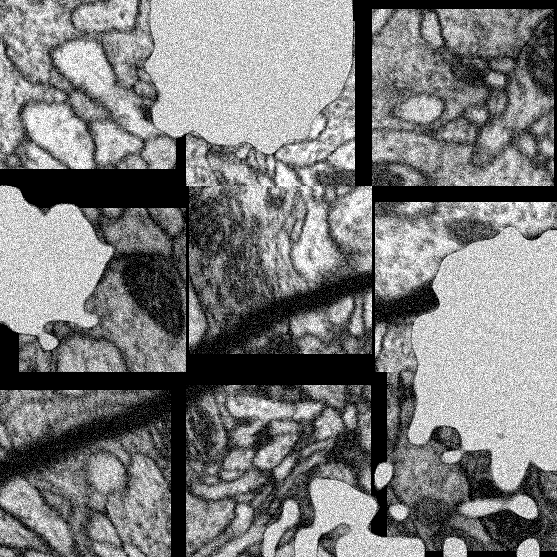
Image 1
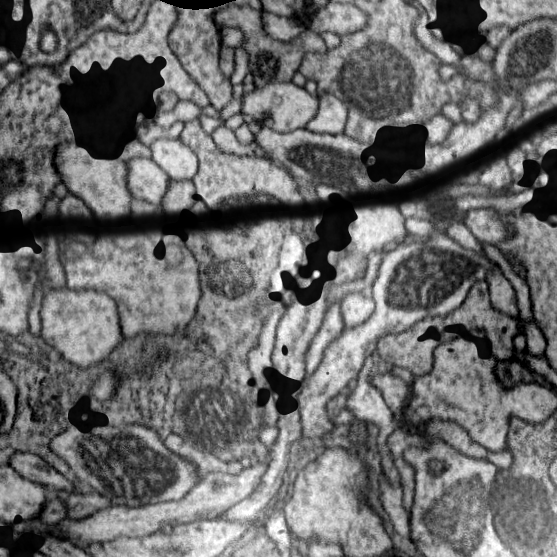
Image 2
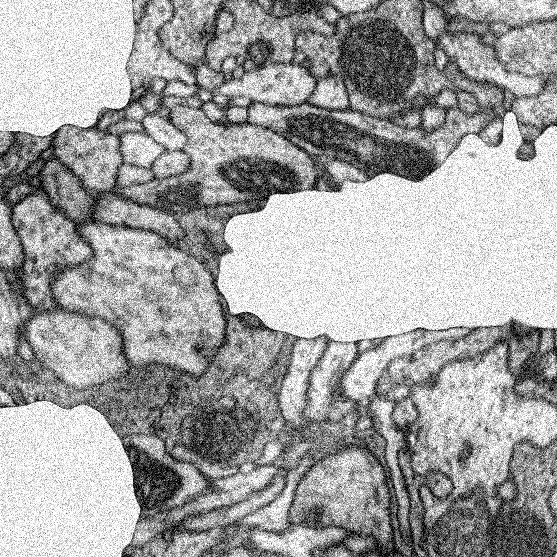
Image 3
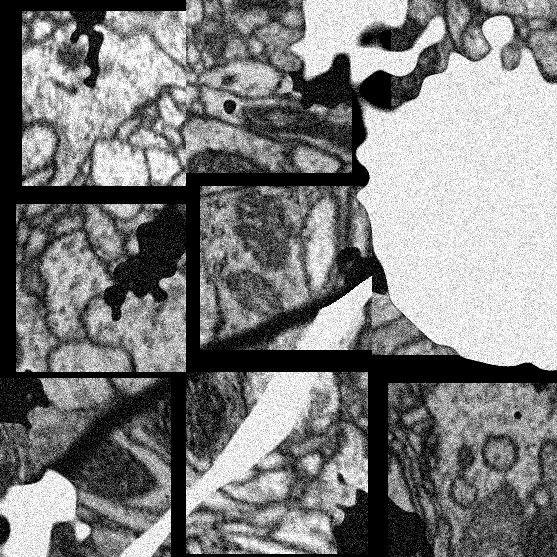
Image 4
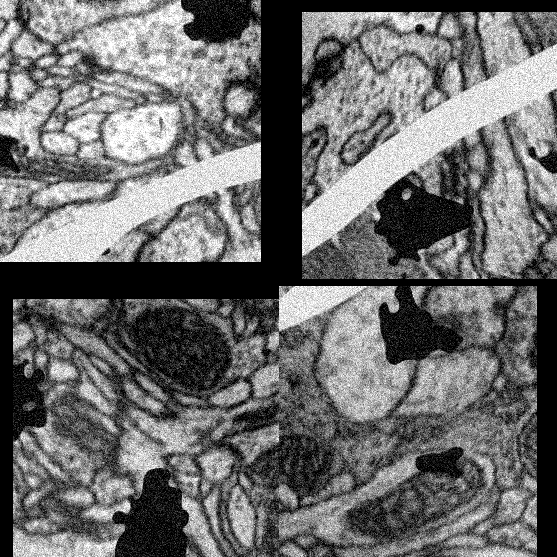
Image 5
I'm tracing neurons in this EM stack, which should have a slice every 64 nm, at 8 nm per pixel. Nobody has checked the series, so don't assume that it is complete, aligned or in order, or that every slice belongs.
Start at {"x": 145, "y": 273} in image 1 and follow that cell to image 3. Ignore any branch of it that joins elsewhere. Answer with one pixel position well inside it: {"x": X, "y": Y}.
{"x": 161, "y": 298}

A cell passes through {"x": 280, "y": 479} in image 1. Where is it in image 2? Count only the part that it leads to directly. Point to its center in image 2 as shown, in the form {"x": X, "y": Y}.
{"x": 416, "y": 282}

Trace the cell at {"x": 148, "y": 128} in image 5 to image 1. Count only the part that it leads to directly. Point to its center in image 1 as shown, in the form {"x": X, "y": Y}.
{"x": 57, "y": 128}

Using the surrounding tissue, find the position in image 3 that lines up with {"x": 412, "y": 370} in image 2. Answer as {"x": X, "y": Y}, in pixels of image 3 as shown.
{"x": 421, "y": 391}

